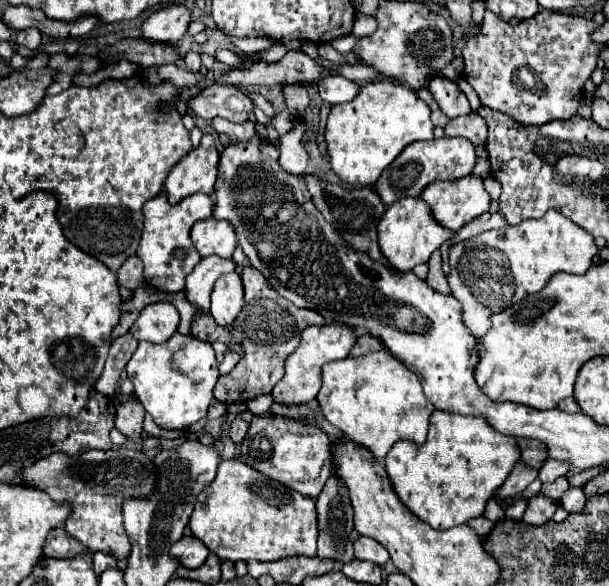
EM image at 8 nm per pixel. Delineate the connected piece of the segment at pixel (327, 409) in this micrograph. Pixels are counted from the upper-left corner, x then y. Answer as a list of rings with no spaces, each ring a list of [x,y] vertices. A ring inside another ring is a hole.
[[[388,349],[362,357],[346,357],[322,367],[322,389],[318,403],[324,417],[346,433],[348,439],[364,445],[376,459],[382,459],[400,439],[422,445],[428,433],[428,419],[434,411],[420,379],[404,367]]]

